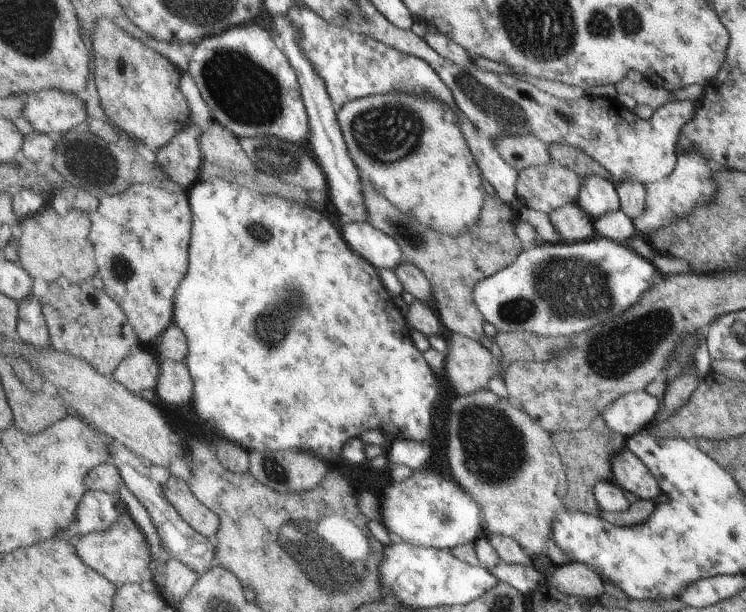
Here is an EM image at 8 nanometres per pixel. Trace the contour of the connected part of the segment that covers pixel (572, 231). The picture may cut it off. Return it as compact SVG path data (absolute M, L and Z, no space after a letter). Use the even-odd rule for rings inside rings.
M569 203L550 213L552 226L562 243L587 242L595 238L593 221L577 203Z

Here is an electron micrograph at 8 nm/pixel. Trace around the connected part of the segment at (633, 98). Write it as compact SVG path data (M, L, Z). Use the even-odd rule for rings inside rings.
M625 78L615 87L621 98L628 100L631 104L646 105L652 108L652 112L662 108L668 102L677 101L669 89L662 88L662 86L657 84L654 86L654 83L647 80L632 82L632 80Z

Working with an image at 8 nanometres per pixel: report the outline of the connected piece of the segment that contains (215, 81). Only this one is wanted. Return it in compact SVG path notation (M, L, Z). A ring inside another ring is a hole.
M260 24L234 27L220 36L201 40L194 47L189 72L198 80L198 86L212 108L213 118L240 137L277 137L298 144L308 144L310 126L300 93L299 73L288 54L278 46L274 36Z

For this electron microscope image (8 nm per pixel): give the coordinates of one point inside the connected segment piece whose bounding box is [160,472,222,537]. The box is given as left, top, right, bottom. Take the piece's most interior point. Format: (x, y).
(179, 491)

